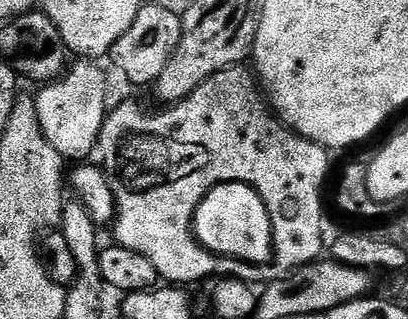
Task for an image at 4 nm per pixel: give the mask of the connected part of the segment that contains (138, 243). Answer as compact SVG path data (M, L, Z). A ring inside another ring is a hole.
M240 64L231 66L227 70L217 72L209 80L205 80L205 84L201 84L193 93L185 100L168 105L166 108L159 108L156 114L151 114L139 127L135 130L135 106L131 102L123 102L119 107L112 109L107 115L107 119L103 122L103 127L99 133L98 153L103 153L103 162L101 161L101 169L103 175L107 177L109 188L115 197L115 209L113 211L113 227L115 226L114 241L120 246L129 248L133 252L141 252L141 256L145 256L145 260L150 260L153 268L157 268L160 279L167 284L178 284L180 287L190 287L190 282L206 283L212 279L231 279L248 284L266 284L275 282L277 279L291 273L292 270L299 269L300 266L310 266L312 262L320 261L322 252L325 250L325 242L323 246L323 181L327 178L327 169L330 168L329 151L323 146L319 146L315 142L310 142L308 138L303 138L300 134L290 130L287 126L279 121L278 117L269 109L268 103L265 101L264 95L261 93L260 87L257 85L257 78L254 73L246 65ZM226 182L243 182L247 186L251 186L261 196L261 200L265 204L265 208L271 217L271 227L273 228L273 240L275 248L273 257L268 265L251 266L247 262L242 262L236 258L221 258L218 254L207 251L200 242L195 238L193 223L195 220L195 212L197 204L201 204L203 197L209 193L214 186L220 186Z

